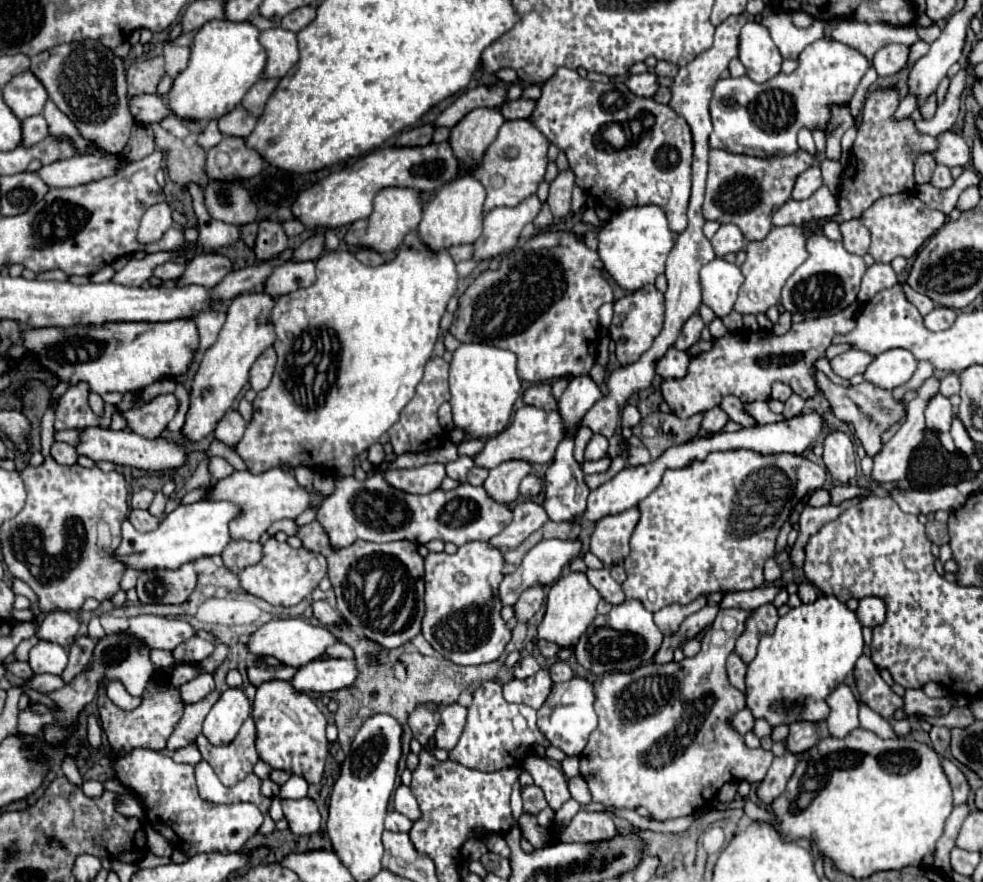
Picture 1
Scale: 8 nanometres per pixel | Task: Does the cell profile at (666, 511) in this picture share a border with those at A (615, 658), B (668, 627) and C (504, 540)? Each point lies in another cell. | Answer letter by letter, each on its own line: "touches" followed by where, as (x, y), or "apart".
A: touches (642, 604)
B: touches (679, 603)
C: apart

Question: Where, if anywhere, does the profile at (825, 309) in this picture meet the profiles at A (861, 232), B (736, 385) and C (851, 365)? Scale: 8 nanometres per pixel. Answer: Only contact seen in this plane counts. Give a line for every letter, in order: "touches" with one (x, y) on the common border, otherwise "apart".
A: touches (850, 251)
B: touches (833, 313)
C: apart

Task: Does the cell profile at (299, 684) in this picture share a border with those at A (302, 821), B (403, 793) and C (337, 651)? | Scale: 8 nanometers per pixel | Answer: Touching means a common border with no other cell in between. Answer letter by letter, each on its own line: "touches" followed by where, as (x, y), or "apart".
A: apart
B: apart
C: touches (338, 658)

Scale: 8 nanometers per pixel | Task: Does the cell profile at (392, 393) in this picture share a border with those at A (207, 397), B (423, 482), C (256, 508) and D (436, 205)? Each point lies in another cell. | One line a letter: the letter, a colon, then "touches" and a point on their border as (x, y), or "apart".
A: touches (273, 324)
B: apart
C: touches (269, 469)
D: touches (436, 249)

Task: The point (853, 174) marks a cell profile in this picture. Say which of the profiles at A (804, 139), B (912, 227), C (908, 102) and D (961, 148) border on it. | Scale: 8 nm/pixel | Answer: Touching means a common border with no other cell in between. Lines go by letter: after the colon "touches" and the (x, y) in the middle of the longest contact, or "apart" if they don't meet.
A: apart
B: touches (881, 197)
C: touches (896, 110)
D: touches (937, 145)

